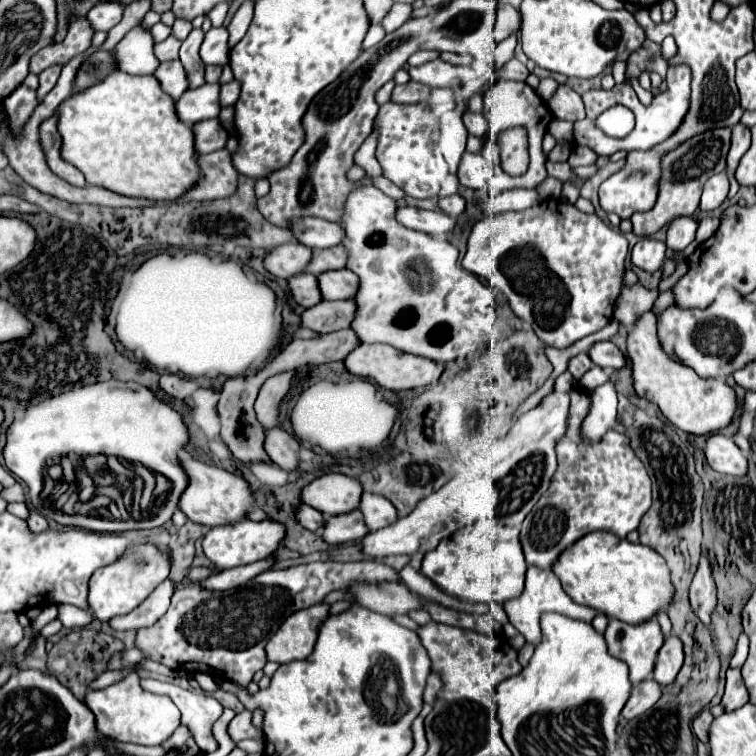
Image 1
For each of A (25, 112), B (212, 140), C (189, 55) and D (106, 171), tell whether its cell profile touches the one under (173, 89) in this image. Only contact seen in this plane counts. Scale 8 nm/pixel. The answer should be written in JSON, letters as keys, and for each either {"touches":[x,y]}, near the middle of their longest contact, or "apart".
{"A":"apart","B":"apart","C":{"touches":[186,72]},"D":{"touches":[162,87]}}

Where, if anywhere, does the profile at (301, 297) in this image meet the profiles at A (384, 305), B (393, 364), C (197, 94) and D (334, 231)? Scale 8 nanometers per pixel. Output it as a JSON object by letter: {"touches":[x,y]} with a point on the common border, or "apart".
{"A":"apart","B":"apart","C":"apart","D":"apart"}

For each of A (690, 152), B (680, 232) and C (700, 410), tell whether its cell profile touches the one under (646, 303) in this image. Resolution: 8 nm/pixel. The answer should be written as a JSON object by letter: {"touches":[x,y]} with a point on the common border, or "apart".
{"A":"apart","B":"apart","C":{"touches":[639,316]}}

